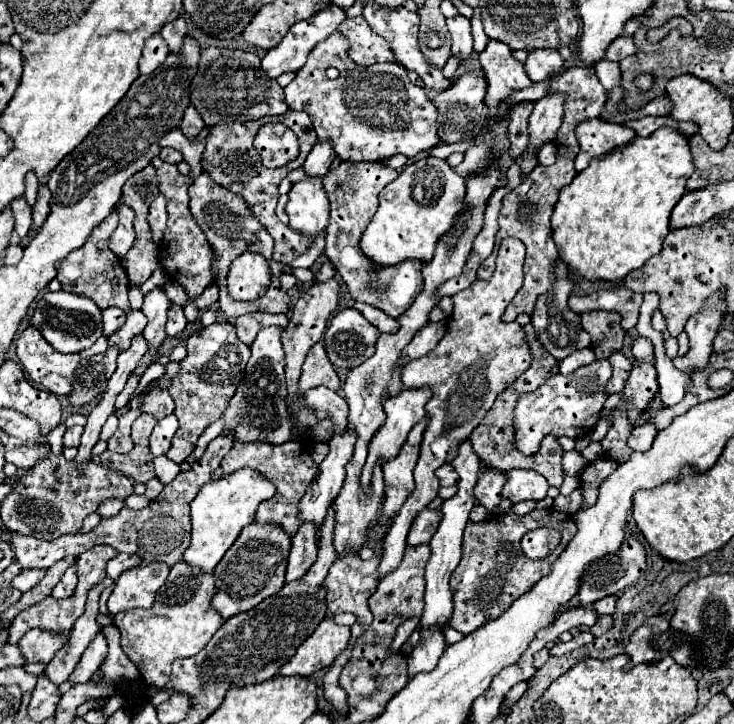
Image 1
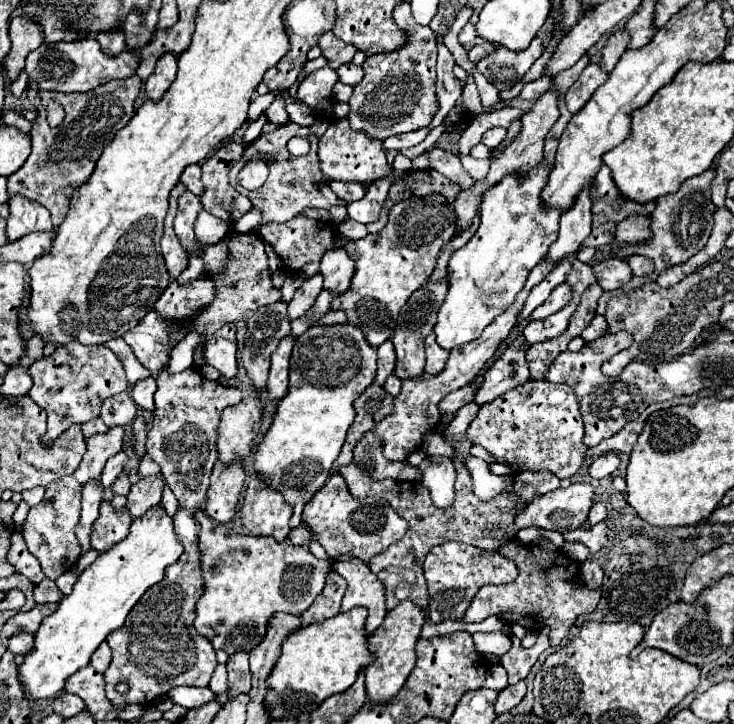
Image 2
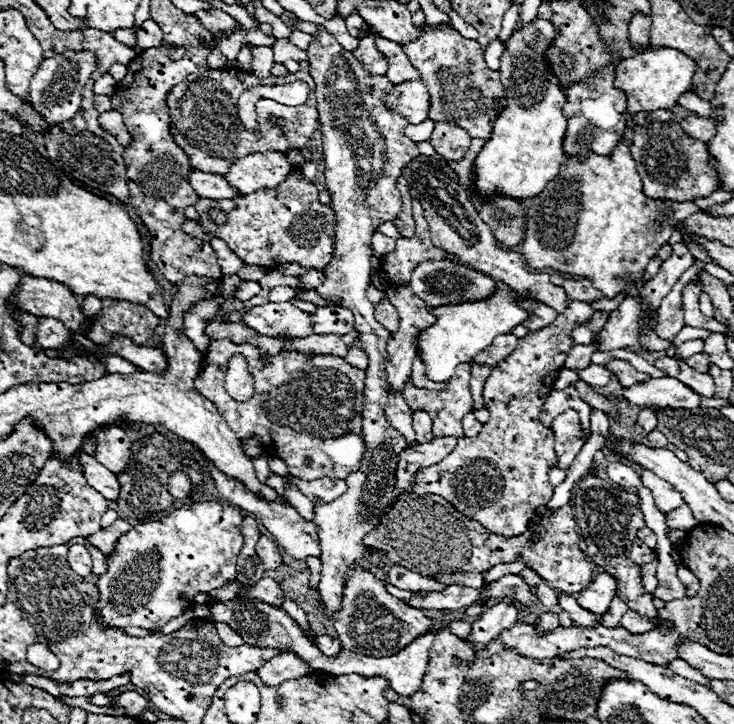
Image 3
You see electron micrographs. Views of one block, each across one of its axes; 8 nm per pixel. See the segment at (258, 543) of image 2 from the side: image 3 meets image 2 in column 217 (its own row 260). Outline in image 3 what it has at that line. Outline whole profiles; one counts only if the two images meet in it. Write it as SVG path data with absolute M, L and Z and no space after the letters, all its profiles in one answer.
M638 112L632 116L632 120L626 126L626 134L618 140L616 148L610 156L600 156L594 152L588 152L582 156L568 158L556 180L550 180L540 192L540 196L534 196L528 202L528 224L526 224L526 238L522 242L520 254L524 256L524 264L532 270L540 268L552 268L558 272L568 272L572 276L586 276L592 278L594 286L604 292L606 298L614 298L618 292L628 290L628 296L638 296L640 276L648 264L648 260L658 252L660 246L668 242L672 236L672 228L676 222L682 222L694 212L700 212L700 208L694 202L674 202L674 200L650 200L642 192L642 180L636 170L636 162L632 162L630 146L634 138L634 126L646 128L652 122L668 122L672 120L672 112Z

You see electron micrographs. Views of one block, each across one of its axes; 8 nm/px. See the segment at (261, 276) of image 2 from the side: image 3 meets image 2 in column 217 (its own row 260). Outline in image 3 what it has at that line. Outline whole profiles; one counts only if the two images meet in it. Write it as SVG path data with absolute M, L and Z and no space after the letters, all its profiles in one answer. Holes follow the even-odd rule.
M298 170L276 188L260 188L260 192L236 196L232 200L210 202L200 198L196 212L200 214L200 222L196 224L194 220L186 218L184 232L200 240L224 240L246 264L276 270L284 262L300 262L306 268L322 268L334 256L336 212L330 204L322 204L318 200L316 184L310 184ZM214 206L226 212L228 222L224 226L214 226L206 220L206 212Z

